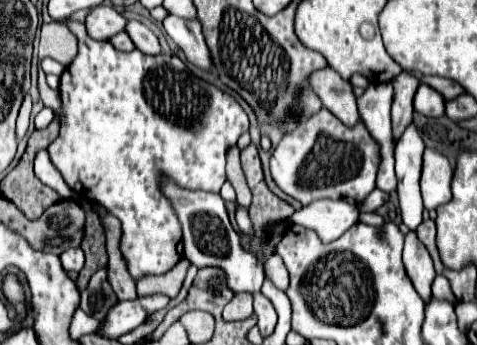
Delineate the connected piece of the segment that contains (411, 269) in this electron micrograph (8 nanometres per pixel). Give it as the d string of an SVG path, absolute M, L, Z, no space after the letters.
M414 231L406 235L404 267L406 267L406 273L408 273L410 281L414 283L416 291L418 291L418 295L428 303L430 295L432 295L430 287L432 287L432 281L434 281L436 273L434 273L434 265L432 265L432 259L430 259L430 253L418 241Z

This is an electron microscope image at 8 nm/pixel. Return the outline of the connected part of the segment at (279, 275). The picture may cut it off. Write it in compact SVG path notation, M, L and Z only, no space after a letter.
M274 253L274 255L266 261L264 271L266 271L266 275L274 281L274 285L276 285L278 289L286 291L286 287L288 287L290 279L288 279L288 271L286 271L286 265L282 263L282 257L280 257L280 255L276 255L276 253Z

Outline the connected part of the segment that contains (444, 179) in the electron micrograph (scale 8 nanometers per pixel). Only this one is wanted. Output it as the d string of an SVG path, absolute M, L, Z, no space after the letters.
M436 149L424 151L424 163L422 163L422 177L420 177L420 189L424 207L436 209L438 205L444 205L450 201L450 179L452 179L452 165L450 161Z

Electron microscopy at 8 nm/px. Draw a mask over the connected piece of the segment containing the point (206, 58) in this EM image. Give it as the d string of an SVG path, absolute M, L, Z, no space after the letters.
M170 15L164 19L164 31L174 39L174 43L186 53L186 59L198 69L210 71L214 67L210 49L202 35L202 23L198 19L182 19Z

